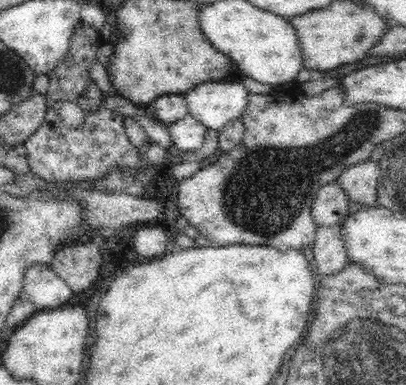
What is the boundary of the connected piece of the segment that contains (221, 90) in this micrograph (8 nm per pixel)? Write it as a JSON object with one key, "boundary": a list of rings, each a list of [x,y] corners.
{"boundary":[[[226,79],[199,84],[183,94],[188,113],[212,130],[220,130],[226,123],[241,116],[248,102],[247,95],[249,92],[240,80]]]}

